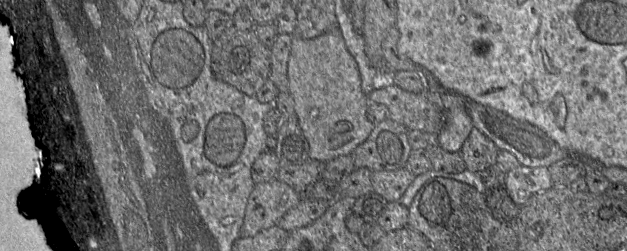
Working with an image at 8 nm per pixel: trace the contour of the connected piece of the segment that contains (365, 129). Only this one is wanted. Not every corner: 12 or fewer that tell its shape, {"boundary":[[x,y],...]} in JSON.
{"boundary":[[338,27],[291,36],[288,93],[310,159],[350,155],[374,127]]}

